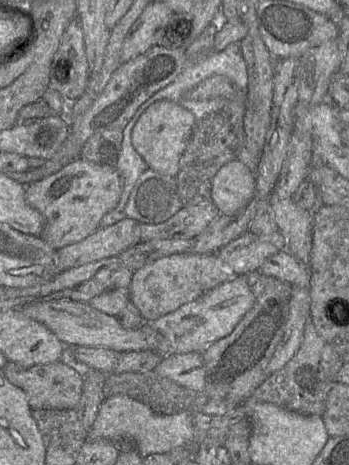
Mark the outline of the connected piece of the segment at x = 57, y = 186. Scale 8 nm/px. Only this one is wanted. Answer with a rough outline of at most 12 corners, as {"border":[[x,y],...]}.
{"border":[[81,157],[26,186],[52,249],[95,232],[121,196],[116,167]]}

